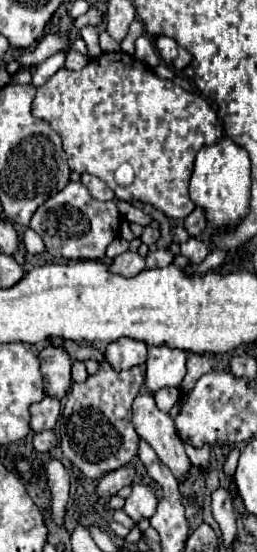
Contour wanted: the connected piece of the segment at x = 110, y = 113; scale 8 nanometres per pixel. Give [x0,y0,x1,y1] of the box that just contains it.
[33,53,223,219]

